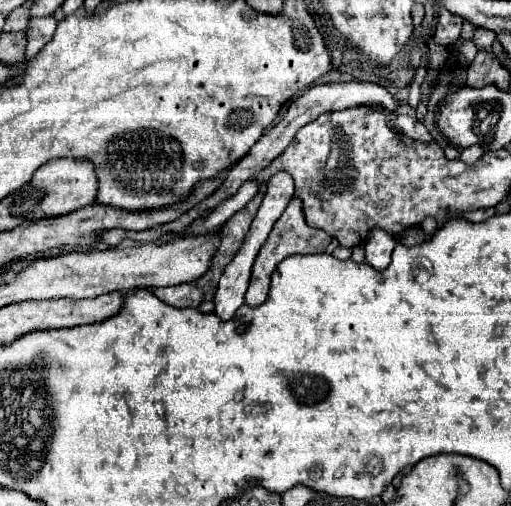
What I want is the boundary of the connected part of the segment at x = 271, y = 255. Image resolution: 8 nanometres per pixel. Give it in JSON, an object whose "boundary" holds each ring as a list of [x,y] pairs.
{"boundary":[[[292,198],[288,208],[284,210],[284,214],[276,220],[266,244],[262,246],[256,262],[254,262],[254,268],[252,268],[252,278],[250,278],[250,286],[248,286],[248,292],[246,292],[246,304],[248,306],[260,306],[266,296],[268,296],[268,286],[270,286],[270,276],[272,272],[276,270],[276,266],[292,256],[292,254],[320,254],[326,250],[326,246],[330,244],[332,236],[322,232],[322,230],[316,230],[316,228],[310,228],[306,226],[306,220],[304,220],[304,212],[302,212],[302,202],[298,198]]]}

